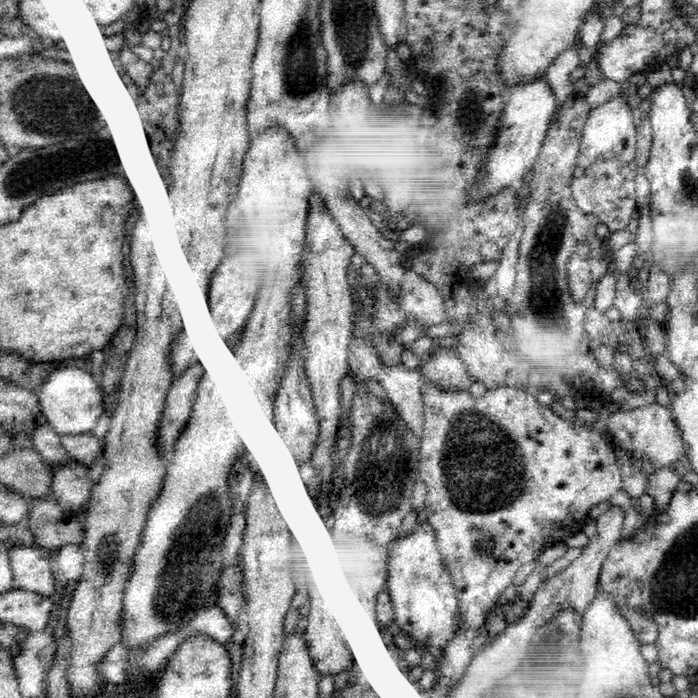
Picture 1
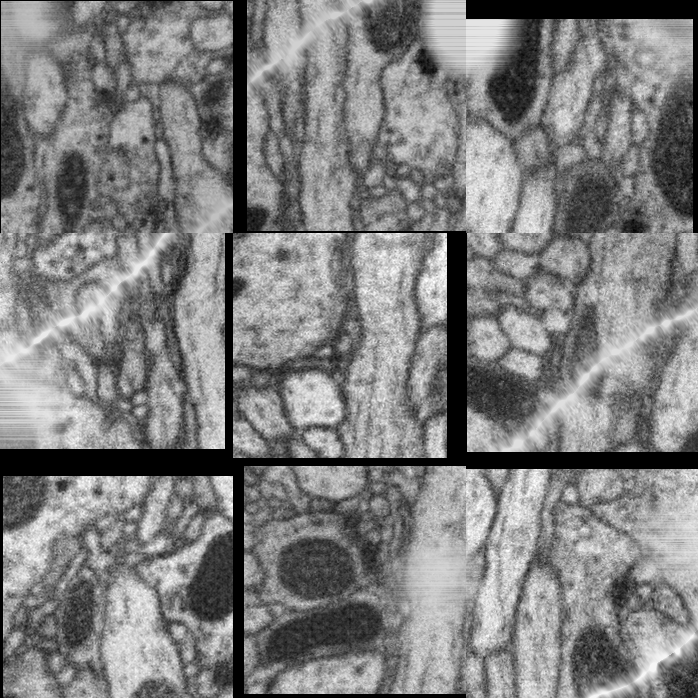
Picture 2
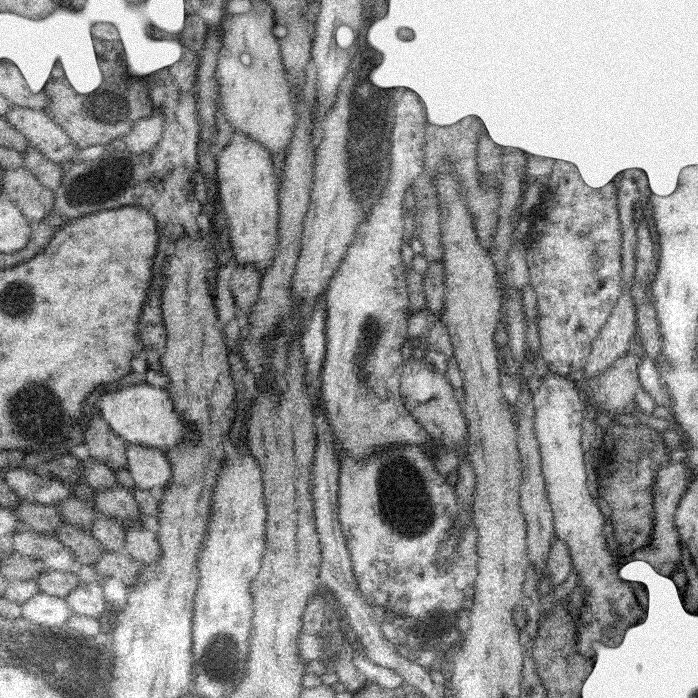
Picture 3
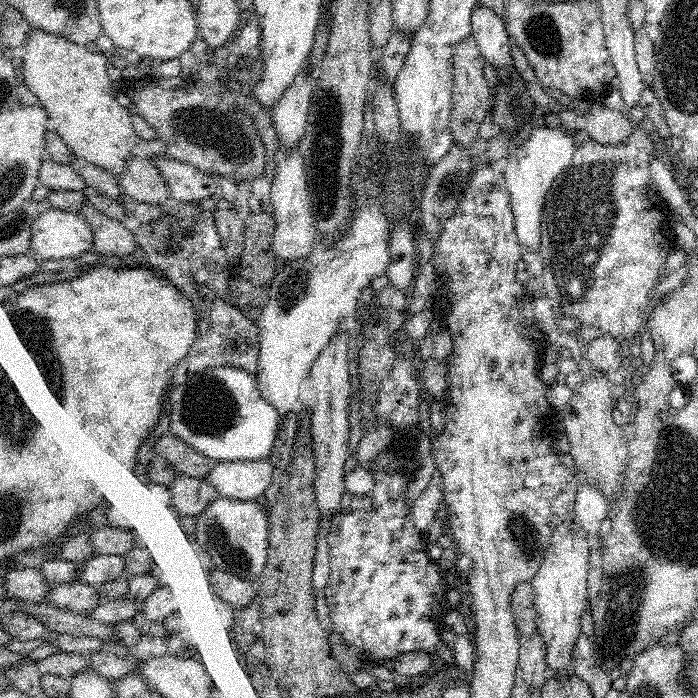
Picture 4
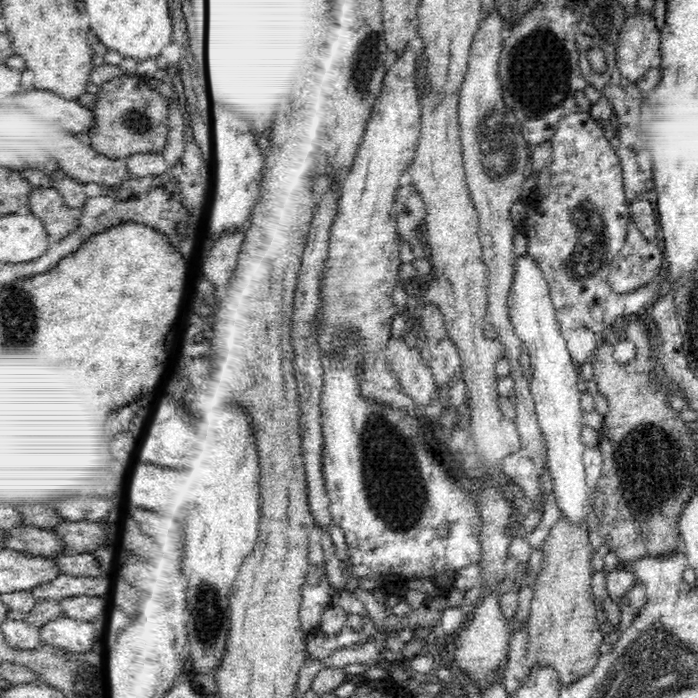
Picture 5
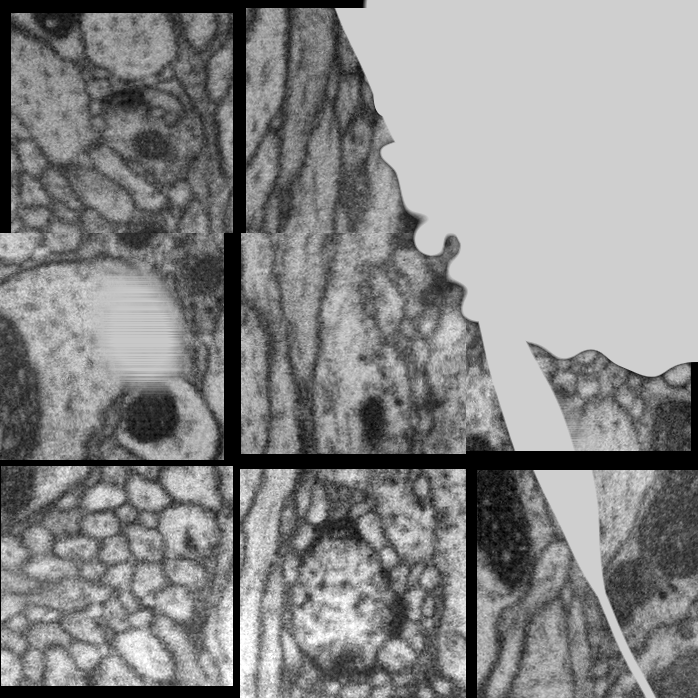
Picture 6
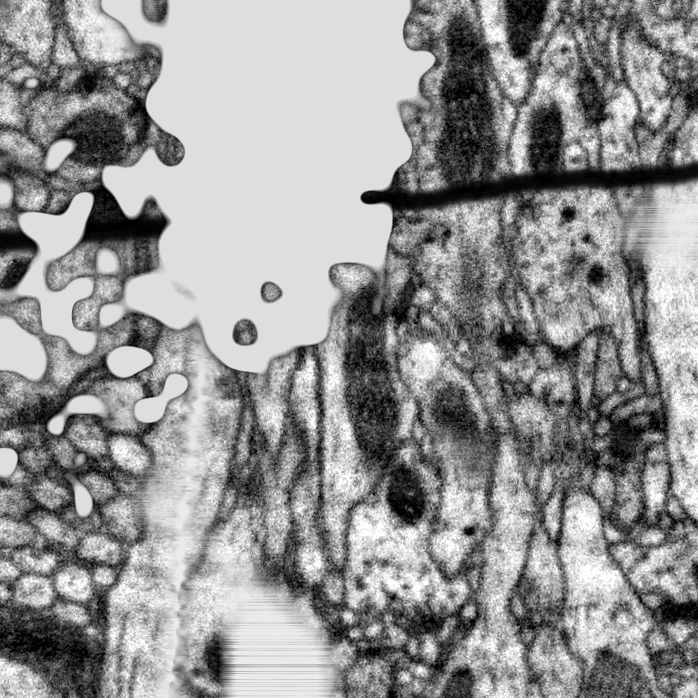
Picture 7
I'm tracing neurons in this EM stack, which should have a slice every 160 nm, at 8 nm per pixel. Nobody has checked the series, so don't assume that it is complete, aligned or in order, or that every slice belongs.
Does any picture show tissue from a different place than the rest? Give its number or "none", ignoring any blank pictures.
none

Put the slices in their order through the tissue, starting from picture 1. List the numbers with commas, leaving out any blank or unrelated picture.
1, 2, 7, 3, 5, 6, 4

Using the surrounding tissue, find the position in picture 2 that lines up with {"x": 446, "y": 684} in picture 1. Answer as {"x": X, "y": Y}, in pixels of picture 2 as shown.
{"x": 452, "y": 219}

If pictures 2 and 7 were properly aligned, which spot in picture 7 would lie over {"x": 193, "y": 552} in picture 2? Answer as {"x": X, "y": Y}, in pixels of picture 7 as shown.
{"x": 649, "y": 530}

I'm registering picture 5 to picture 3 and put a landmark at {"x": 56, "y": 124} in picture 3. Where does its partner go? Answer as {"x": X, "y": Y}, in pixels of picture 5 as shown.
{"x": 67, "y": 133}

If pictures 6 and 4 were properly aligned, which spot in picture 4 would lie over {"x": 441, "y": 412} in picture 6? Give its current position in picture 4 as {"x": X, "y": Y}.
{"x": 457, "y": 412}

